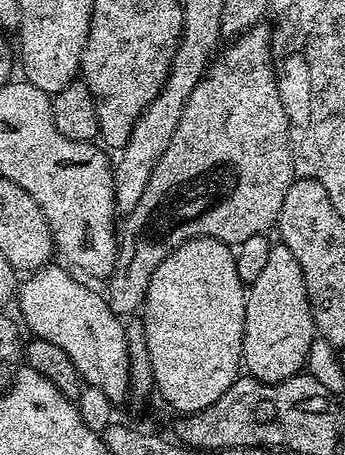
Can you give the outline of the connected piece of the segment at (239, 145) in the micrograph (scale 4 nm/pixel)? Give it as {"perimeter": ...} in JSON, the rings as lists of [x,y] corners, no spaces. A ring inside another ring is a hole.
{"perimeter":[[[258,24],[253,26],[250,30],[243,31],[242,34],[238,34],[236,38],[232,39],[229,47],[222,49],[220,53],[214,57],[210,67],[205,71],[205,76],[202,78],[201,82],[195,88],[195,92],[191,92],[191,96],[187,100],[187,104],[183,108],[183,116],[179,116],[179,128],[175,128],[175,136],[171,136],[171,144],[167,144],[167,152],[163,152],[163,156],[159,160],[159,164],[155,164],[155,168],[151,172],[151,180],[147,180],[147,188],[143,188],[143,196],[139,196],[139,204],[135,204],[135,208],[129,215],[124,219],[123,229],[119,234],[119,245],[117,247],[117,263],[113,269],[113,273],[109,275],[107,279],[107,285],[109,285],[109,290],[107,289],[108,298],[107,301],[113,313],[118,316],[129,316],[132,310],[140,311],[142,309],[145,293],[147,292],[147,284],[151,280],[151,276],[155,272],[155,268],[159,264],[163,264],[163,260],[167,257],[171,251],[175,248],[179,248],[184,242],[190,242],[193,238],[217,238],[221,242],[228,242],[230,244],[236,244],[247,240],[247,236],[255,236],[256,234],[263,234],[273,229],[278,225],[279,219],[281,217],[281,209],[283,208],[283,196],[287,196],[287,188],[291,188],[291,184],[295,180],[295,171],[293,169],[293,149],[289,146],[289,114],[285,110],[285,102],[281,99],[281,87],[279,85],[279,70],[273,67],[273,54],[275,58],[275,34],[272,29],[269,30],[265,27],[265,24]],[[213,202],[221,202],[221,210],[213,210]],[[185,218],[201,218],[201,222],[185,222]]]}

